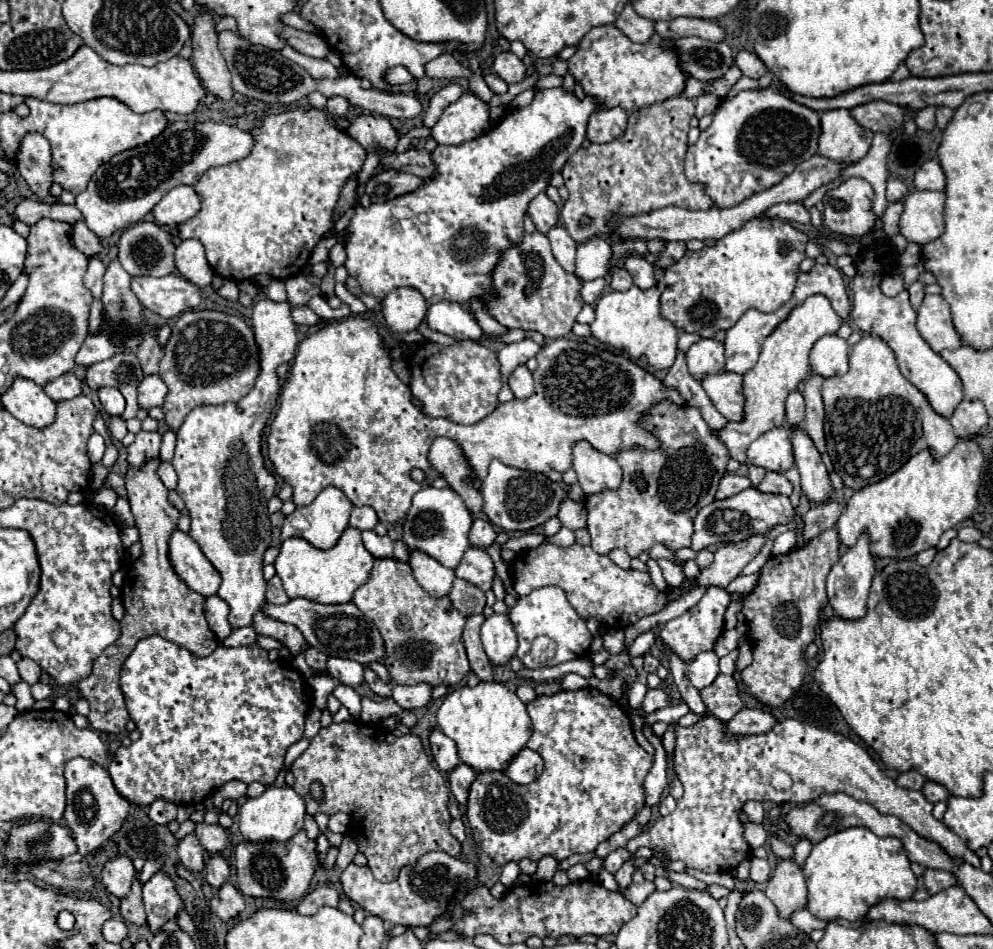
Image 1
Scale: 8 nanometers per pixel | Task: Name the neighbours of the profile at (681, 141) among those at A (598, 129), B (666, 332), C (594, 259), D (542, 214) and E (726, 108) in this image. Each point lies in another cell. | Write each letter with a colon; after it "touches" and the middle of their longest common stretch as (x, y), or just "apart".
A: touches (618, 136)
B: apart
C: touches (595, 237)
D: touches (558, 214)
E: touches (694, 182)

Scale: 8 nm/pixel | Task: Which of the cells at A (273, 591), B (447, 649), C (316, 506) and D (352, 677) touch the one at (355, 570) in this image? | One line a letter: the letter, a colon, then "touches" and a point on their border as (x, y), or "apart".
A: touches (283, 586)
B: touches (364, 582)
C: touches (313, 544)
D: apart

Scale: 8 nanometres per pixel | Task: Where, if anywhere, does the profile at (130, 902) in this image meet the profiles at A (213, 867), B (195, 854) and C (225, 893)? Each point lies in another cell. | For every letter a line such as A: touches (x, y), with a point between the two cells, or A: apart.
A: apart
B: apart
C: apart

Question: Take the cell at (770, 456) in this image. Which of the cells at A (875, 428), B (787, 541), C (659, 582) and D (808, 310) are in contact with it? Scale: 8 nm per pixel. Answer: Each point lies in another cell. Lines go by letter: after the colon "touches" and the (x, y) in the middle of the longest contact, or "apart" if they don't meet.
A: apart
B: apart
C: apart
D: touches (759, 436)

